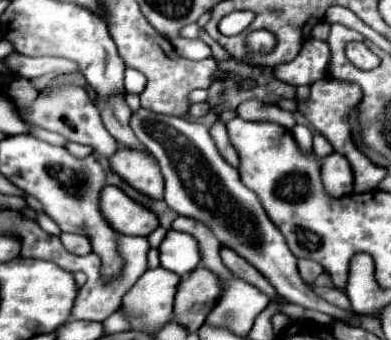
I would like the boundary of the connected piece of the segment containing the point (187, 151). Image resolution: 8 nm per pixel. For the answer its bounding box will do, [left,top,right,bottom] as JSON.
[131,108,355,320]

